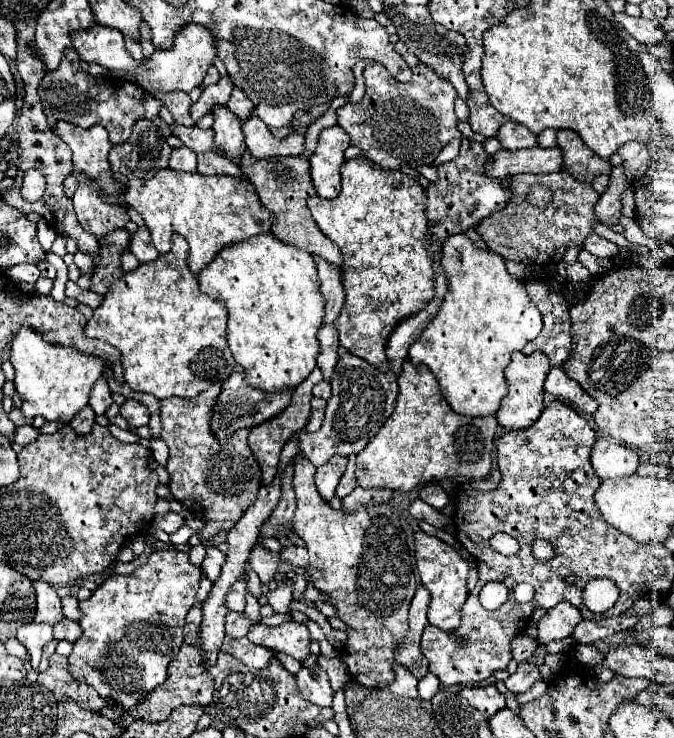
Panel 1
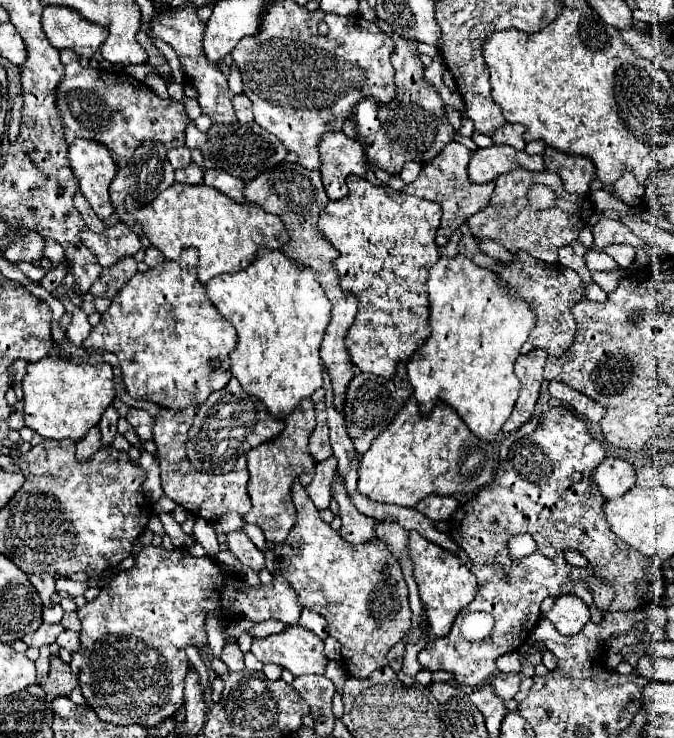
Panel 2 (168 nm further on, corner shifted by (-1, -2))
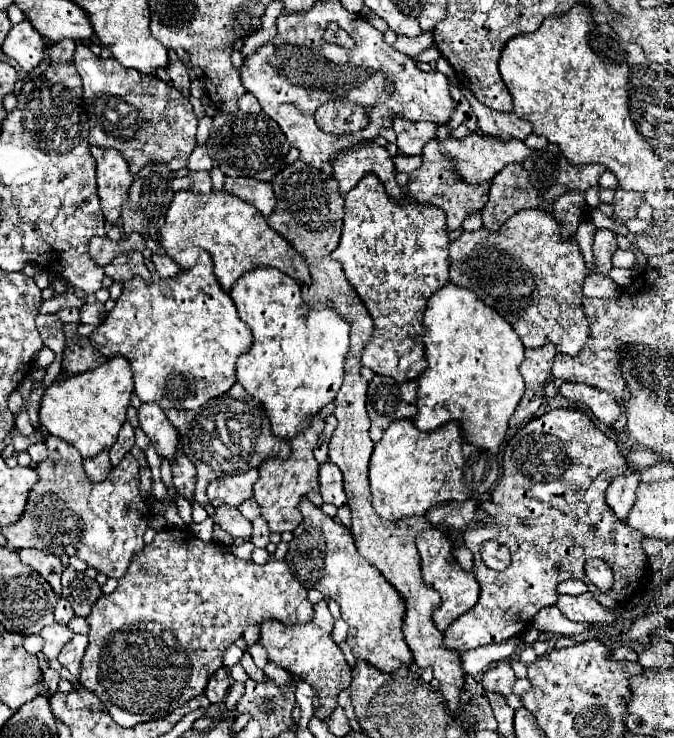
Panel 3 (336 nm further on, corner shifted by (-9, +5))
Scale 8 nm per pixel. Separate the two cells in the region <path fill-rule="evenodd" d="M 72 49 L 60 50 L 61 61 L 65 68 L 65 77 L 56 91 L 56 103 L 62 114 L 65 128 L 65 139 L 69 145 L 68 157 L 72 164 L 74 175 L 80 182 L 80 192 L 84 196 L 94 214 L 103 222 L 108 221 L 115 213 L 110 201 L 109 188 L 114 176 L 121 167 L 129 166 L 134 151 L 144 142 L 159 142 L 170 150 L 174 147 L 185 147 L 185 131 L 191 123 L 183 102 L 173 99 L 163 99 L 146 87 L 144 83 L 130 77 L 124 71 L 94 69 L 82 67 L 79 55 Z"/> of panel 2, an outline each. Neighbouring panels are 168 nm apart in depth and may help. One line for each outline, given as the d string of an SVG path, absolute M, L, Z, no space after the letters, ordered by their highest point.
M72 49L60 50L65 77L56 91L56 103L62 114L68 145L76 139L100 143L109 151L119 168L129 166L134 151L144 142L159 142L170 150L185 147L185 131L191 123L183 102L163 99L144 83L124 71L82 67Z
M76 139L69 145L68 157L74 175L80 182L80 192L94 214L103 222L115 213L110 201L109 188L119 170L109 151L100 143Z

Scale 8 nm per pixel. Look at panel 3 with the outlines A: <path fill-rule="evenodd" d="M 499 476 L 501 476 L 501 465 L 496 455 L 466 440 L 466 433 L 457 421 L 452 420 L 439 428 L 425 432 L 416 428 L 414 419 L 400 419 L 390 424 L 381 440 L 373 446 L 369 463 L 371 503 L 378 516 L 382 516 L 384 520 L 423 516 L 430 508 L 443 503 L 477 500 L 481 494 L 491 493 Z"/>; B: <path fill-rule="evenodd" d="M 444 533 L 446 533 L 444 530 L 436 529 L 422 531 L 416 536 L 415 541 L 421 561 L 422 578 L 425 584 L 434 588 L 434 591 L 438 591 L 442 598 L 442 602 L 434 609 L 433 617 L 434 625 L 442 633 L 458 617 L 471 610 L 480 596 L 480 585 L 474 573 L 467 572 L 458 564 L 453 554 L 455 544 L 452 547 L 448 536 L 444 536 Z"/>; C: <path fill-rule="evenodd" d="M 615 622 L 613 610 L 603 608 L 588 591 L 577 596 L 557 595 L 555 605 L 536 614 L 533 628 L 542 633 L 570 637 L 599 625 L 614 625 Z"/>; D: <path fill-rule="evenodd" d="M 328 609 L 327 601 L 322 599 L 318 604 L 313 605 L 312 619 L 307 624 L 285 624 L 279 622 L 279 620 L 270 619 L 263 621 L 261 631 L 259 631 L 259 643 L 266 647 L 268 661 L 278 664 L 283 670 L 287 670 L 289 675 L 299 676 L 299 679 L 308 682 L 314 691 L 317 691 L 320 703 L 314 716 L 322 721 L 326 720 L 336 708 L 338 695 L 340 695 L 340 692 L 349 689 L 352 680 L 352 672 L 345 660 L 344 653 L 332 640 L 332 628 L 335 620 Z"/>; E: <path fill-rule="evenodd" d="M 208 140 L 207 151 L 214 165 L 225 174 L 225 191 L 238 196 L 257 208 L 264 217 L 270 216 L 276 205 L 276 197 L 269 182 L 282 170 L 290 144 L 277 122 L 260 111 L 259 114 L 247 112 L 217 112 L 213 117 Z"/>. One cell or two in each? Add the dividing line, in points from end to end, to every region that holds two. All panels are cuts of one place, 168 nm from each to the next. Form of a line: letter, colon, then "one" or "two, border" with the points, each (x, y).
A: one
B: one
C: two, border (555, 605), (568, 620), (595, 622), (598, 625)
D: one
E: two, border (226, 176), (245, 176), (268, 183)

